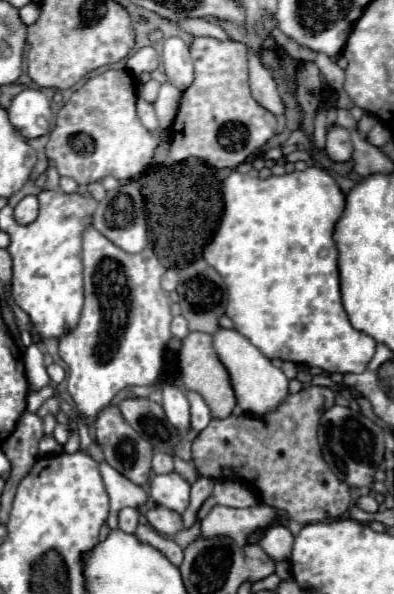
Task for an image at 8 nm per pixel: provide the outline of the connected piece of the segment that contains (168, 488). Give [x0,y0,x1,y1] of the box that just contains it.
[150,472,190,514]

